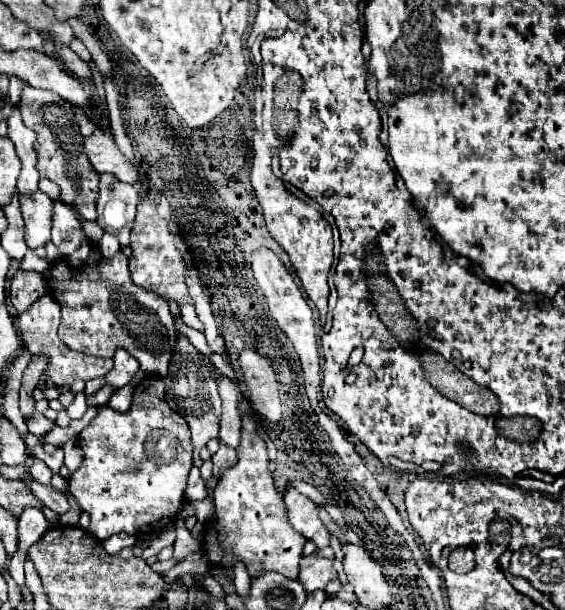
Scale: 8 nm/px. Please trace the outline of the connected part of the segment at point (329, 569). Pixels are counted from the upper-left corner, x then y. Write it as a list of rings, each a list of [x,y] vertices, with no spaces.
[[[316,555],[302,557],[298,581],[304,585],[306,593],[312,593],[316,589],[326,589],[326,585],[336,577],[338,577],[338,573],[330,559],[322,559]]]

